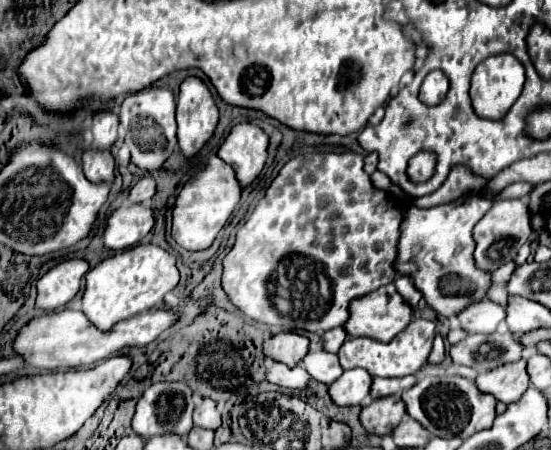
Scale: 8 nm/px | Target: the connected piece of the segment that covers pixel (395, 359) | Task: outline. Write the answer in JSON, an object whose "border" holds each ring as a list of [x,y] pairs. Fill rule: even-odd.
{"border":[[[414,318],[392,342],[376,342],[366,338],[348,338],[346,344],[342,344],[338,358],[344,370],[350,368],[364,368],[370,376],[382,376],[382,378],[394,378],[394,376],[408,376],[420,370],[430,356],[434,340],[434,322],[424,318]]]}

